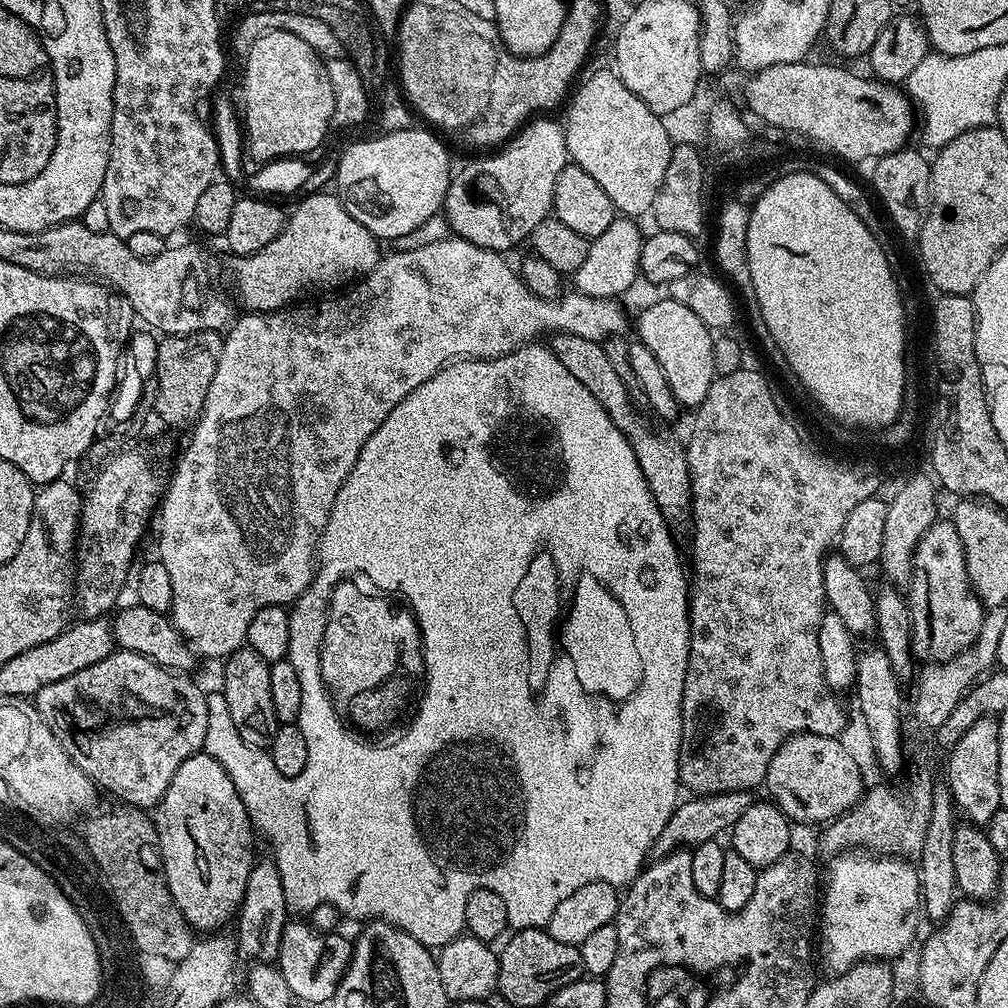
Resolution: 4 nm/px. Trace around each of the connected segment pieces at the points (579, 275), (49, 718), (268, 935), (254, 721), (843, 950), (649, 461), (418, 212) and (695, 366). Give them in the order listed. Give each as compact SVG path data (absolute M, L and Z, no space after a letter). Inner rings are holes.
M617 218L610 222L610 226L606 226L606 230L602 230L602 234L591 237L586 259L570 276L570 280L576 283L573 284L575 291L594 298L611 300L620 298L620 295L638 280L640 255L646 236L645 233L640 233L640 228L636 224L639 223L632 218Z
M114 650L102 662L62 678L62 682L50 682L36 693L34 703L61 746L75 751L77 765L97 786L117 801L152 810L166 794L178 766L204 747L208 698L205 689L200 689L192 678L158 666L137 652Z
M257 859L250 870L250 878L246 878L246 890L235 917L234 935L239 955L248 962L272 962L280 955L282 930L290 923L290 909L286 902L286 894L282 890L282 878L278 874L275 860Z
M247 646L230 653L223 664L222 691L226 698L226 707L230 710L230 719L234 722L234 730L238 730L240 737L250 746L268 749L274 742L278 727L274 694L270 690L270 664Z
M863 850L841 852L828 868L828 889L822 892L822 932L824 960L832 970L847 970L861 960L891 961L913 947L916 936L916 911L922 908L921 884L917 869L903 858L881 858Z
M557 333L548 342L548 347L558 358L558 362L570 371L570 374L581 382L586 390L594 396L599 404L610 414L614 422L629 442L631 442L639 468L647 478L648 489L658 502L658 508L663 513L669 525L687 525L692 515L692 487L689 482L688 457L683 445L676 440L667 440L658 431L644 424L635 408L622 379L617 376L602 344L597 340L580 338L577 335Z
M413 126L397 133L376 134L373 135L373 140L360 140L357 144L350 145L340 156L340 165L336 168L335 191L344 204L344 209L358 222L362 222L362 226L366 226L366 230L373 232L381 242L393 242L402 234L409 234L422 226L431 215L443 209L448 181L454 172L453 169L448 169L448 152L439 140L441 137L435 131L424 128Z
M663 299L641 310L640 317L634 320L634 332L636 328L639 343L645 344L650 354L658 358L658 366L662 366L662 374L666 374L666 382L677 402L685 409L695 410L717 378L712 349L714 332L704 325L694 310L682 306L682 302Z

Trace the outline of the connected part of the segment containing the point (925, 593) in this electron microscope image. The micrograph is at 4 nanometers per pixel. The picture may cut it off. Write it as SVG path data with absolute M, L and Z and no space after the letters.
M937 519L922 534L922 542L918 542L912 555L912 578L906 585L906 601L912 615L913 649L921 648L943 662L975 644L986 609L968 580L962 540L951 519Z

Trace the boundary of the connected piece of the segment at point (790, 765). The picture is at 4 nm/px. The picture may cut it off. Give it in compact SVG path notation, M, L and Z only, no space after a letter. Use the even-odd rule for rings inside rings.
M804 732L800 736L789 736L779 750L770 758L770 766L766 770L764 784L777 808L784 811L789 821L804 824L807 820L824 820L831 822L850 811L860 801L866 791L864 776L856 765L856 760L840 745L835 736L819 736Z

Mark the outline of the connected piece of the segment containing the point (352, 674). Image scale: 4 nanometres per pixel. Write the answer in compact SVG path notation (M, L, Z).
M351 579L341 580L332 592L326 634L320 643L324 684L337 701L343 702L349 702L363 691L374 690L389 677L395 677L400 656L408 668L420 670L424 666L420 628L411 611L403 603L393 602L380 594L363 596L359 586L352 583Z

